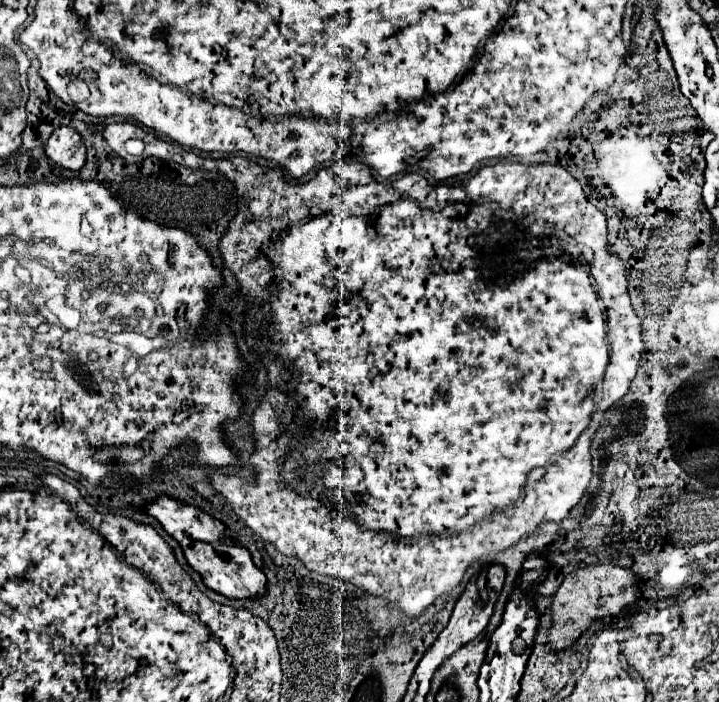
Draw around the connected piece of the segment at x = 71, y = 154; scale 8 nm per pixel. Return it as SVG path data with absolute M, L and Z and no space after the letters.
M60 126L52 132L46 144L46 154L50 160L66 170L80 170L86 162L86 148L82 136L70 126Z

